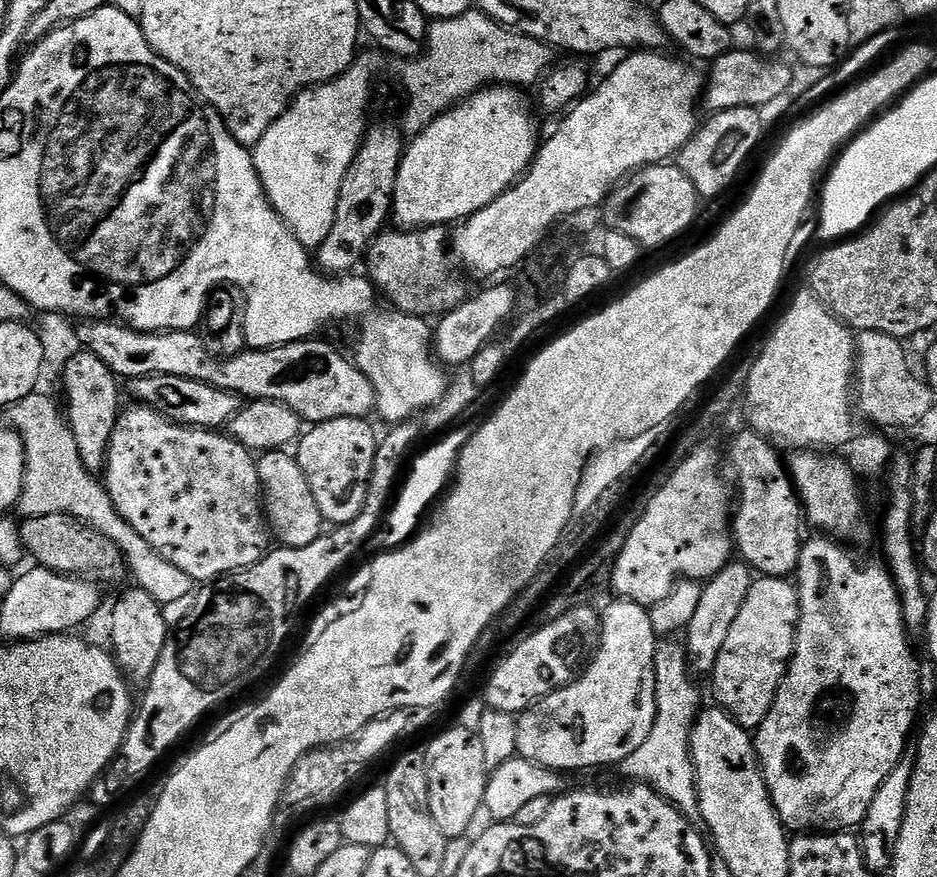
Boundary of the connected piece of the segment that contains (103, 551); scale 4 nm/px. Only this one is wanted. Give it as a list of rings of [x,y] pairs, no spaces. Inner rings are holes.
[[[42,514],[41,516],[30,516],[19,521],[20,537],[25,553],[32,556],[37,565],[41,568],[48,568],[52,572],[63,572],[66,576],[78,576],[81,578],[91,578],[96,582],[104,580],[120,580],[126,576],[126,565],[124,555],[120,553],[120,547],[110,538],[103,536],[98,530],[94,530],[88,524],[80,520],[75,520],[66,514]]]

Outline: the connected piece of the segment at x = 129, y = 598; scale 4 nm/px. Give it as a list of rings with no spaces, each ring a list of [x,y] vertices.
[[[132,586],[116,600],[112,608],[112,645],[116,663],[120,671],[133,685],[147,685],[152,676],[154,666],[158,666],[158,658],[162,658],[162,650],[170,635],[170,625],[164,621],[164,609],[146,590]]]

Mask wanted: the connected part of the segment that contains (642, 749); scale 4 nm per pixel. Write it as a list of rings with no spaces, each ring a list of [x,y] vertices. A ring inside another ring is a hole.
[[[664,638],[657,643],[654,654],[654,686],[656,687],[656,717],[654,730],[650,730],[650,738],[624,759],[622,771],[636,782],[648,784],[662,798],[666,798],[683,816],[695,817],[700,810],[700,799],[696,789],[696,767],[692,761],[692,726],[702,711],[700,692],[696,689],[694,673],[688,667],[688,653],[683,643],[672,638]]]

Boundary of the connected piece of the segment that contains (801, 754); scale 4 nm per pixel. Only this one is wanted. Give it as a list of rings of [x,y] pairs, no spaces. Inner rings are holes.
[[[824,534],[817,537],[817,540],[812,540],[809,544],[807,541],[801,547],[800,564],[794,573],[800,593],[800,624],[796,627],[796,651],[792,653],[792,662],[788,665],[788,673],[780,684],[770,714],[766,714],[766,718],[754,732],[756,758],[760,762],[768,793],[772,796],[772,805],[776,807],[776,814],[785,829],[796,834],[804,834],[809,830],[852,830],[864,821],[874,794],[878,794],[878,786],[886,782],[897,762],[905,759],[904,747],[908,744],[908,735],[916,724],[916,711],[920,708],[920,672],[916,669],[916,656],[908,645],[910,633],[904,626],[900,596],[896,592],[892,575],[883,563],[859,564],[844,549],[847,547],[841,546],[835,539]]]

